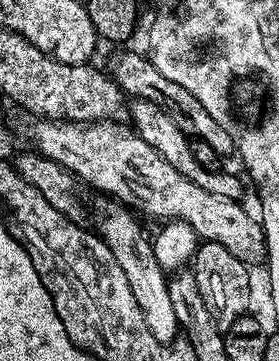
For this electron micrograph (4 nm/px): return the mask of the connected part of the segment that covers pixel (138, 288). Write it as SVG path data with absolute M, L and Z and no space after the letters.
M100 195L95 199L97 201L93 203L92 209L90 205L90 217L92 213L92 221L96 224L95 232L106 243L106 247L110 247L118 267L122 267L126 274L126 283L130 283L130 291L134 291L134 300L138 303L138 311L142 311L142 319L150 335L154 335L160 345L172 345L177 340L181 327L178 315L174 315L174 302L170 300L169 278L154 255L149 234L140 230L139 223L135 221L137 218L128 206L107 195Z

